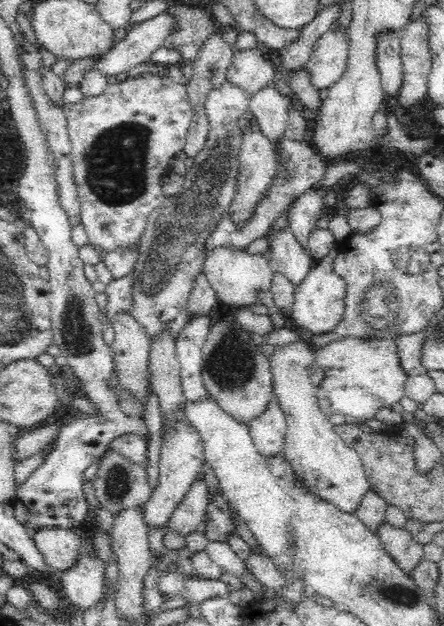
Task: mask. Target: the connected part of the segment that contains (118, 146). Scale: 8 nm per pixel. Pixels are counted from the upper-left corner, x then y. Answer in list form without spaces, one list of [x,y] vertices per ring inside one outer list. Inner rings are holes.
[[[145,73],[137,78],[129,78],[118,84],[109,84],[103,94],[98,97],[83,97],[77,104],[68,104],[64,108],[68,124],[68,138],[72,146],[71,156],[73,159],[73,179],[77,188],[79,201],[81,202],[81,222],[87,233],[90,245],[98,247],[104,253],[120,249],[121,247],[134,247],[139,249],[143,231],[146,228],[149,214],[164,202],[162,193],[162,178],[171,172],[172,158],[185,148],[185,138],[191,126],[194,110],[190,105],[187,86],[172,82],[166,75],[152,75]]]

